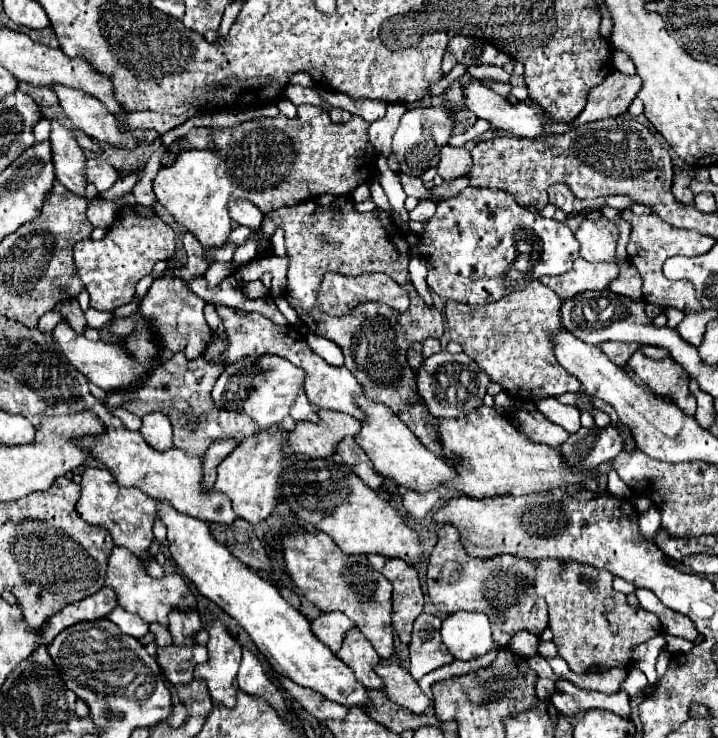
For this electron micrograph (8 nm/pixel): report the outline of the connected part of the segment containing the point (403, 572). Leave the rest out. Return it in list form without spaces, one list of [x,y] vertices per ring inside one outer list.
[[[388,560],[382,568],[382,574],[392,582],[392,622],[398,632],[400,642],[410,644],[414,618],[422,612],[424,594],[420,590],[416,568],[408,566],[402,560]]]

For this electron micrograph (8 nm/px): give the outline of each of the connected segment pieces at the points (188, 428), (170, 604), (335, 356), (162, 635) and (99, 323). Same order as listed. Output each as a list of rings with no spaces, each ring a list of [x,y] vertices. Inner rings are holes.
[[[176,352],[154,368],[150,378],[140,386],[136,398],[128,402],[126,410],[134,412],[136,416],[144,416],[146,412],[162,412],[172,422],[174,446],[196,456],[202,456],[214,440],[220,438],[244,440],[256,432],[256,424],[246,414],[234,410],[220,410],[210,396],[224,368],[226,366],[222,362],[214,360],[210,362],[204,356],[188,360],[184,354]]]
[[[114,546],[110,558],[108,558],[108,570],[106,570],[106,580],[104,586],[112,588],[116,592],[118,604],[130,612],[140,614],[140,618],[144,618],[144,622],[160,622],[160,624],[168,624],[168,612],[170,608],[196,608],[196,600],[188,588],[188,584],[184,582],[184,578],[174,572],[174,574],[166,574],[162,578],[152,578],[144,568],[142,562],[136,554],[128,552],[122,546]]]
[[[308,334],[308,336],[306,336],[306,342],[308,342],[308,346],[310,346],[320,358],[324,358],[328,364],[334,364],[334,366],[342,366],[342,364],[344,364],[342,350],[340,350],[336,344],[332,344],[330,340],[326,340],[326,338],[322,338],[322,336],[316,336],[316,334]]]
[[[150,624],[150,630],[156,634],[156,644],[158,644],[158,646],[168,646],[168,644],[172,644],[172,636],[170,636],[170,630],[168,630],[166,626]]]
[[[88,308],[84,312],[84,316],[86,316],[86,322],[90,328],[102,328],[108,320],[112,320],[112,312],[98,312],[94,308]]]

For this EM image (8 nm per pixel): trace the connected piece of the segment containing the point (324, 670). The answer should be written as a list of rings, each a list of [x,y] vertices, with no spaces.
[[[158,500],[156,516],[168,530],[168,548],[180,570],[194,582],[202,596],[210,598],[226,614],[238,620],[238,624],[254,640],[260,654],[264,654],[280,676],[286,676],[292,682],[312,688],[346,706],[368,704],[364,686],[360,686],[354,672],[312,634],[310,622],[280,596],[274,584],[260,578],[252,568],[232,556],[230,550],[212,536],[206,522],[180,514],[168,500]]]

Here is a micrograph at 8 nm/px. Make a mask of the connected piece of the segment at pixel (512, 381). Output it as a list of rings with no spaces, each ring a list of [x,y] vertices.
[[[532,280],[524,290],[514,292],[508,298],[502,298],[500,302],[494,302],[494,304],[470,306],[470,304],[450,300],[446,302],[446,322],[448,322],[450,338],[462,346],[464,354],[476,360],[476,364],[490,374],[492,382],[498,382],[514,398],[536,400],[536,398],[582,390],[582,384],[578,382],[578,378],[568,374],[554,356],[554,338],[564,330],[560,308],[562,308],[560,296],[552,292],[550,288],[542,286],[540,280]]]

